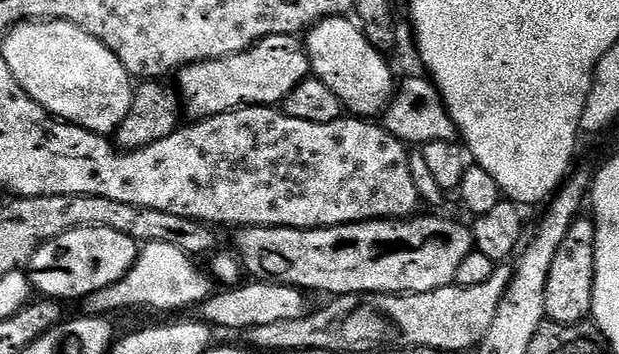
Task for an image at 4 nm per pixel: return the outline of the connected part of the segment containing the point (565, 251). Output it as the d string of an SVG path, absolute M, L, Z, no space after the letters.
M579 216L578 220L572 223L572 227L568 227L568 233L564 235L564 239L560 242L560 247L556 250L556 257L552 259L552 269L548 271L548 287L544 295L544 303L546 304L547 318L561 325L581 325L591 316L594 308L594 260L596 259L596 227L593 220L589 216Z

